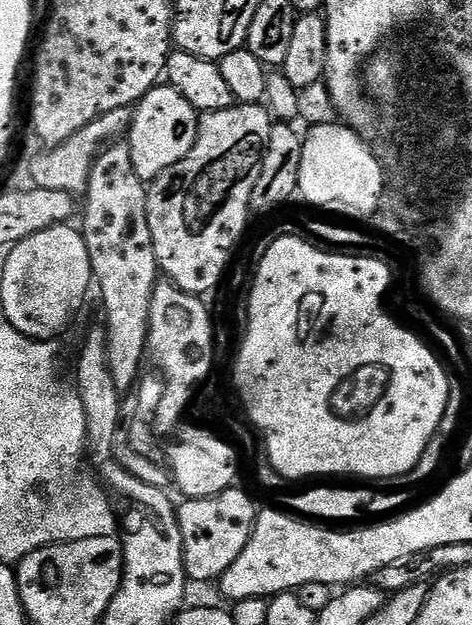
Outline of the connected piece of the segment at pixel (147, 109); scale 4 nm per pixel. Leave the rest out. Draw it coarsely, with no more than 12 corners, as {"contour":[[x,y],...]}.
{"contour":[[170,84],[135,103],[125,135],[154,182],[197,140],[200,111]]}

